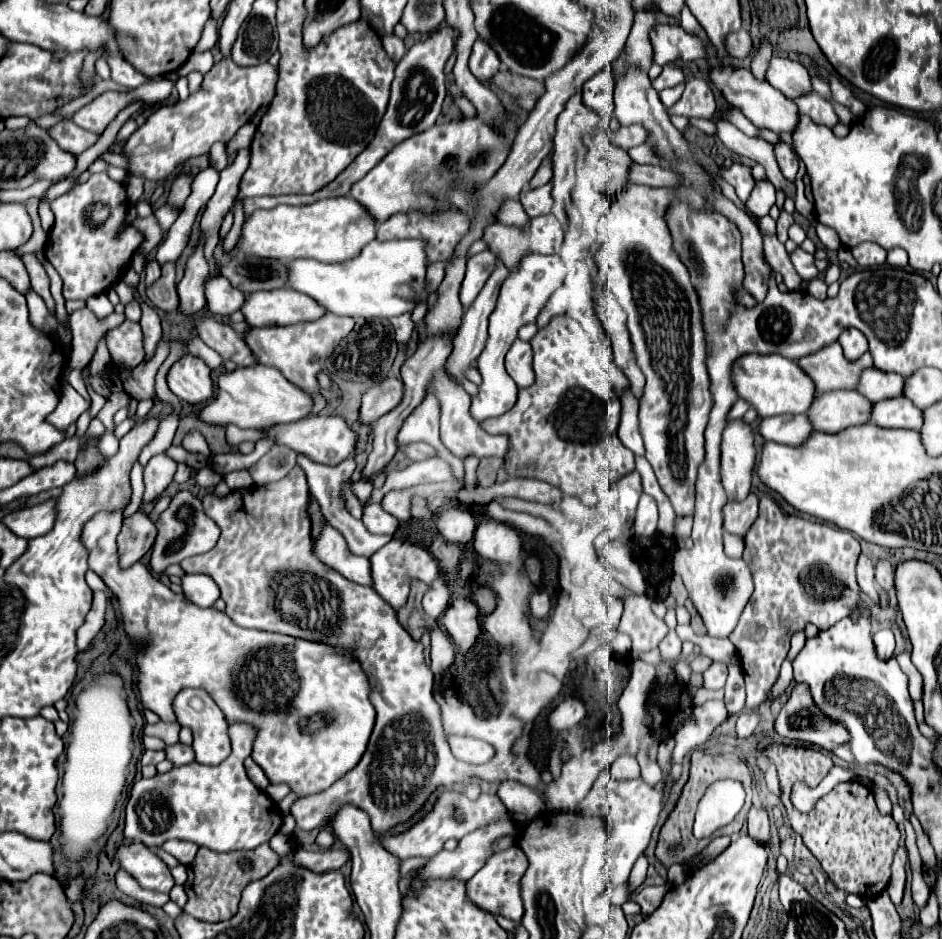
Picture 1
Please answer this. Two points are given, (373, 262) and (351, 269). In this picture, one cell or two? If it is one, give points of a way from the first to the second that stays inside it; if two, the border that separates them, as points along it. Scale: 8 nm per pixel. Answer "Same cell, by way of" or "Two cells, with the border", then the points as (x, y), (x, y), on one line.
Same cell, by way of (362, 269)

